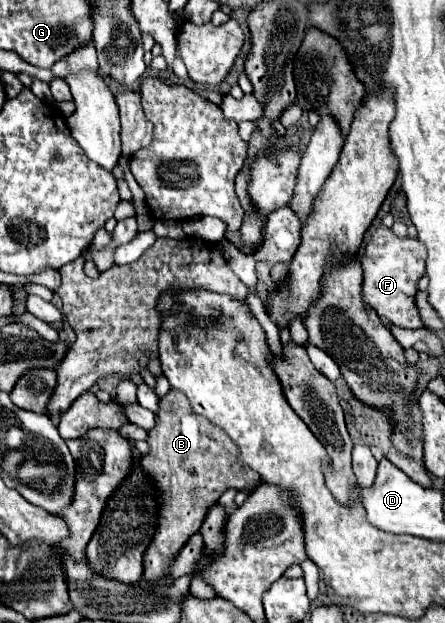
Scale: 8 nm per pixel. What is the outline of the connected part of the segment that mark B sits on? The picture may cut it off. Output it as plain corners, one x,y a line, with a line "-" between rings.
171,388
159,400
155,416
155,428
147,432
149,452
139,458
139,466
153,480
159,494
155,536
143,554
143,578
147,582
155,582
171,574
171,562
187,540
199,532
209,508
217,504
225,490
235,488
249,492
253,484
259,484
257,472
239,460
237,444
225,430
197,416
181,390

